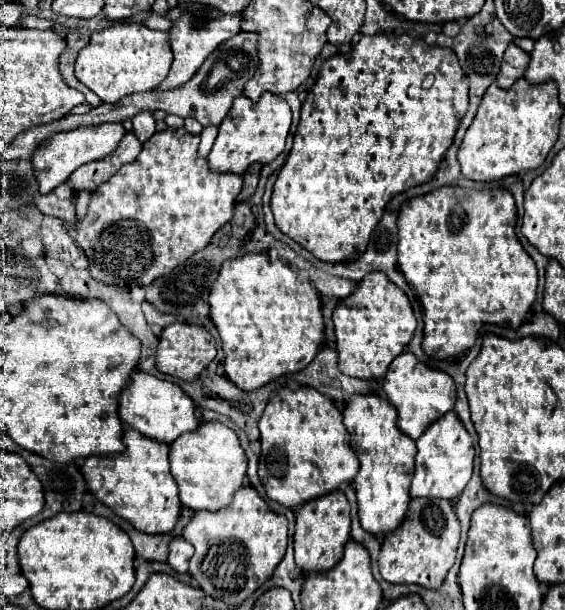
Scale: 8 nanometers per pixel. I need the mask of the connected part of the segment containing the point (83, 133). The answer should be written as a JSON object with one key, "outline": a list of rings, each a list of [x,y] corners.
{"outline":[[[104,124],[104,126],[88,126],[88,128],[76,128],[70,132],[60,132],[56,136],[50,136],[44,140],[36,152],[32,154],[32,168],[34,168],[34,178],[38,182],[40,194],[52,192],[58,184],[66,182],[68,176],[82,164],[100,160],[104,154],[110,154],[118,142],[120,136],[124,136],[126,130],[122,124]]]}

